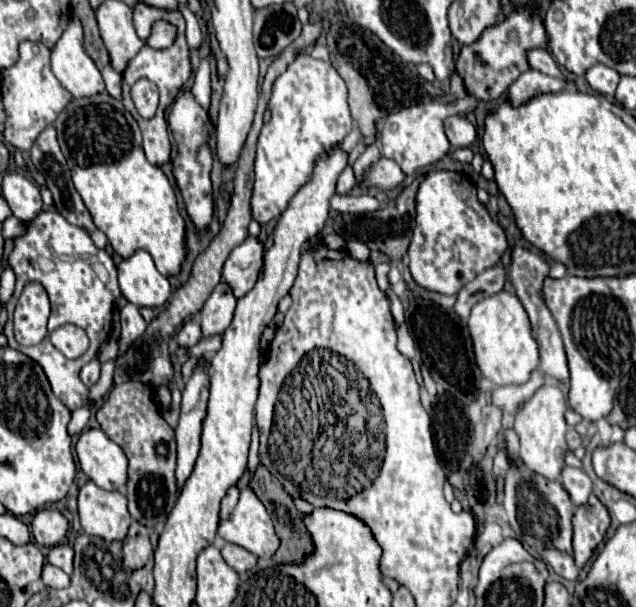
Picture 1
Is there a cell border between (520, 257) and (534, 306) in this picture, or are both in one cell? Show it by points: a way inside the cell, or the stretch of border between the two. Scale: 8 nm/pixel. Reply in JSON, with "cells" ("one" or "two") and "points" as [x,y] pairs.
{"cells":"one","points":[[523,295]]}

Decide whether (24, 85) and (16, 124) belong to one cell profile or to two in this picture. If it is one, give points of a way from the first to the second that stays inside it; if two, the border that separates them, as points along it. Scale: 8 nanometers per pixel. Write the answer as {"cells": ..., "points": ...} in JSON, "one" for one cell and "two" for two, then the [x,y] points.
{"cells":"one","points":[[26,105]]}

